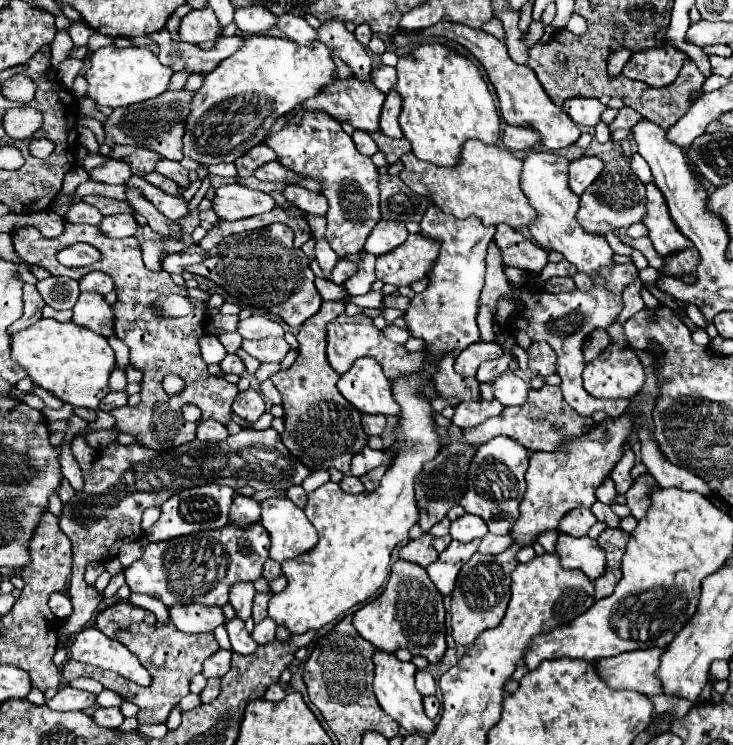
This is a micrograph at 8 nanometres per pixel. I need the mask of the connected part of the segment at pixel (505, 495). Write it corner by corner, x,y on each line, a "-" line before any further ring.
497,436
475,450
473,462
467,470
467,492
461,498
465,512
481,516
491,534
509,534
511,524
519,518
519,502
525,492
525,472
529,456
525,448
507,436

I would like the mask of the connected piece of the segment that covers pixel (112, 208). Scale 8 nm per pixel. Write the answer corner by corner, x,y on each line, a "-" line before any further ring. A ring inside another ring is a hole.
91,194
91,196
83,196
83,202
85,204
91,204
95,206
103,216
109,216
109,214
121,214
121,212
133,212
127,202
117,202
117,200
111,200
111,198
103,198
103,196
97,196
97,194

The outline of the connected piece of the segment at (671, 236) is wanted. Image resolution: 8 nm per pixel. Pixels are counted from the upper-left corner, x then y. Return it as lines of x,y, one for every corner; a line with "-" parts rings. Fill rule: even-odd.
647,184
647,216
641,220
649,230
649,240
653,242
653,248
659,256
671,256
683,250
693,248
693,244
679,234
675,224
671,222
669,210
665,206
665,198
657,190
657,186

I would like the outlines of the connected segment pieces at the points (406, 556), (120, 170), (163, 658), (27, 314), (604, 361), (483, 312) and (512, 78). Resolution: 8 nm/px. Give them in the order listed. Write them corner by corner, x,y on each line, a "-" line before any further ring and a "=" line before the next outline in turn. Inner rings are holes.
425,532
421,538
409,540
399,550
399,558
401,560
409,560
409,562
415,562
415,564
427,568
431,562
437,560
437,552
433,550
433,536
429,532
=
107,158
103,164
95,166
95,168
89,170
87,174
89,174
89,180
93,180
93,182
123,184
125,180
129,180
131,170
129,170
129,164
125,164
125,162
121,162
121,160
=
119,600
117,604
105,608
103,612
97,614
95,626
111,640
121,642
127,646
133,654
137,654
139,662
149,670
151,674
151,684
149,686
139,686
135,682
129,682
127,678
119,676
117,672
109,670
87,670
87,668
69,668
69,662
63,666
63,678
73,680
79,676
93,678
103,684
103,688
117,692
123,700
133,702
139,712
137,720
139,724
165,724
169,718
169,712
179,704
183,696
189,694
189,680
201,672
201,664
205,658
209,658
213,652
219,650
219,644
213,636
209,634
185,634
179,632
171,620
167,624
159,624
155,614
149,610
143,610
139,606
129,604
127,600
=
25,284
23,286
23,302
23,314
9,326
9,334
15,334
15,332
35,324
41,318
41,310
43,310
45,302
41,300
41,294
37,292
35,284
=
613,322
607,328
607,332
613,338
613,344
599,358
595,358
593,362
589,362
585,366
585,372
583,372
585,390
595,398
627,398
627,400
631,400
631,398
639,396
643,390
643,384
645,384
643,366
641,366
637,354
629,348
625,334
623,334
623,326
619,322
=
481,304
477,314
479,314
477,324
479,324
479,330
481,330
481,338
487,340
487,342
493,342
495,332
493,332
493,312
491,312
491,308
487,304
=
437,24
435,28
423,30
421,34
455,40
455,42
463,44
483,64
483,68
485,68
485,72
487,72
487,76
489,76
489,80
491,80
497,96
499,96
501,114
503,114
507,124
533,128
541,136
541,144
547,150
569,148
579,140
579,136
581,136
579,126
569,118
569,114
563,112
561,106
555,106
551,102
551,98
545,94
543,86
539,84
535,72
529,66
519,66
507,56
505,44
499,42
495,36
491,36
491,34
483,32
483,30
461,26
461,24

